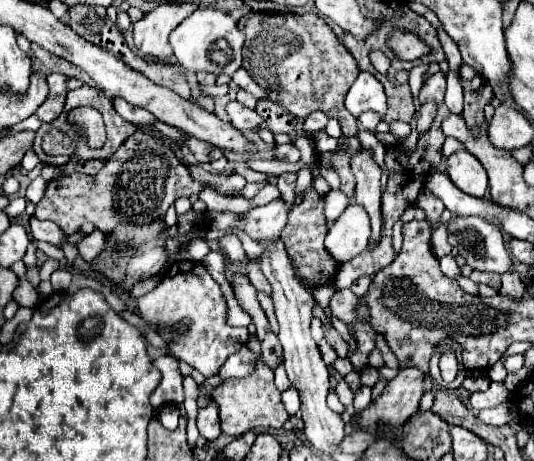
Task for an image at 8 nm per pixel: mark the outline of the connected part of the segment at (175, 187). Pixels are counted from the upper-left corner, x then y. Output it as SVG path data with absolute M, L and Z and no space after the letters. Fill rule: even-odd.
M137 132L135 138L123 142L95 176L71 174L51 180L45 196L35 208L35 218L55 222L65 234L75 234L85 222L91 222L97 230L109 234L121 222L151 224L153 220L163 218L177 198L197 194L203 186L205 184L195 182L189 176L189 170L171 154L167 144Z

